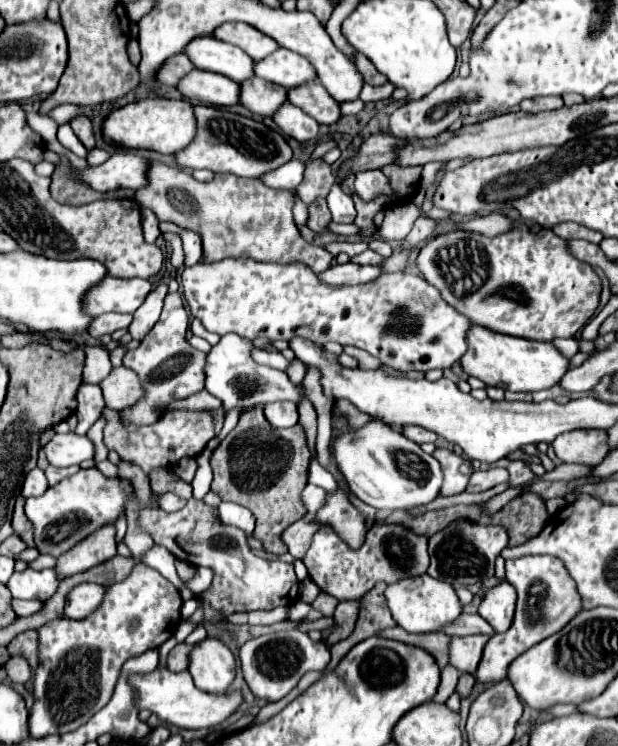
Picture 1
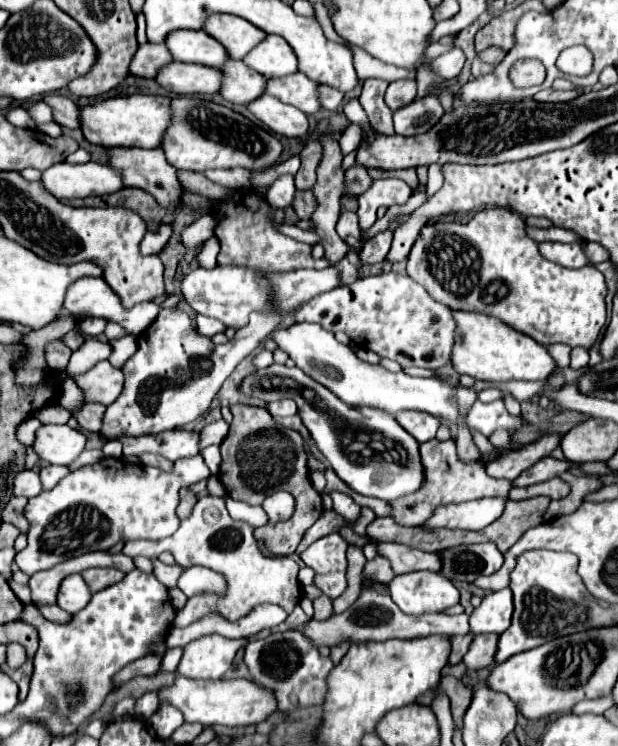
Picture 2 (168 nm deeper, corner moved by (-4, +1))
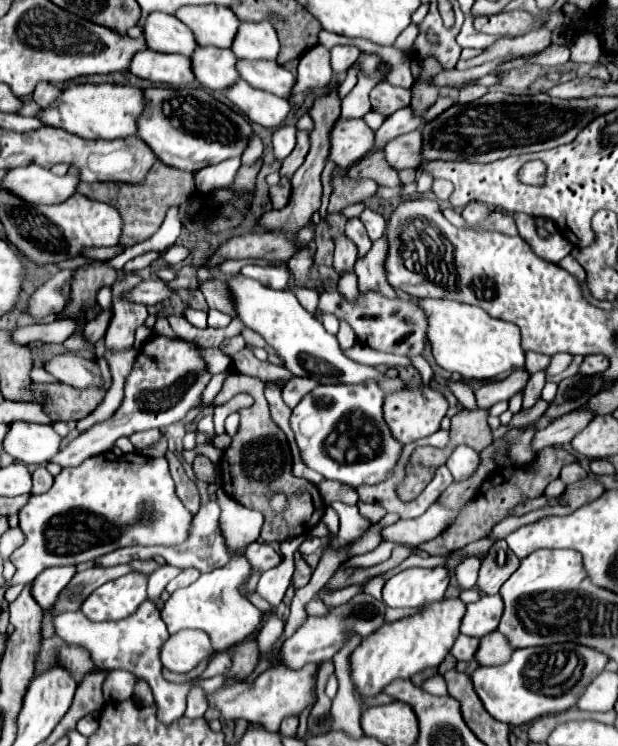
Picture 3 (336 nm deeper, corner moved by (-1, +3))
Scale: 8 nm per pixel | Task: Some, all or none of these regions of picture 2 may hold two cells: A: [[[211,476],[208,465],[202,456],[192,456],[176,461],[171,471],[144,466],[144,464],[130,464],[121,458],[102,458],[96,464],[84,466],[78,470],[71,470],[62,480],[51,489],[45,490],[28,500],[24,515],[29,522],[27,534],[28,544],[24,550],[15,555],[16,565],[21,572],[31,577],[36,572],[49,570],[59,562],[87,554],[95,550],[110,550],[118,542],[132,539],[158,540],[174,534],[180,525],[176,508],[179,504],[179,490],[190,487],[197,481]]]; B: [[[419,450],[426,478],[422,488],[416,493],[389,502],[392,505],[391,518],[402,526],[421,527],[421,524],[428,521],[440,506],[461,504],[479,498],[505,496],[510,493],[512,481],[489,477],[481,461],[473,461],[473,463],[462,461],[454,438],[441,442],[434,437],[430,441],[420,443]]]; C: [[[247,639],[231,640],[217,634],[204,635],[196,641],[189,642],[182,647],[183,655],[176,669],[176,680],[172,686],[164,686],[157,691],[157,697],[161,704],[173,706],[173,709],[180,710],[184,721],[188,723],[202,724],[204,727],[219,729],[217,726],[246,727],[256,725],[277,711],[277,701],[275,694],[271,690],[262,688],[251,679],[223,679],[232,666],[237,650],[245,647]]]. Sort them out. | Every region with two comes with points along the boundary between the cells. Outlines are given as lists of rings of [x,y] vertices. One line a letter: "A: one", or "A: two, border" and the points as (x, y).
A: one
B: one
C: two, border (177, 675), (180, 674), (200, 680), (222, 679)

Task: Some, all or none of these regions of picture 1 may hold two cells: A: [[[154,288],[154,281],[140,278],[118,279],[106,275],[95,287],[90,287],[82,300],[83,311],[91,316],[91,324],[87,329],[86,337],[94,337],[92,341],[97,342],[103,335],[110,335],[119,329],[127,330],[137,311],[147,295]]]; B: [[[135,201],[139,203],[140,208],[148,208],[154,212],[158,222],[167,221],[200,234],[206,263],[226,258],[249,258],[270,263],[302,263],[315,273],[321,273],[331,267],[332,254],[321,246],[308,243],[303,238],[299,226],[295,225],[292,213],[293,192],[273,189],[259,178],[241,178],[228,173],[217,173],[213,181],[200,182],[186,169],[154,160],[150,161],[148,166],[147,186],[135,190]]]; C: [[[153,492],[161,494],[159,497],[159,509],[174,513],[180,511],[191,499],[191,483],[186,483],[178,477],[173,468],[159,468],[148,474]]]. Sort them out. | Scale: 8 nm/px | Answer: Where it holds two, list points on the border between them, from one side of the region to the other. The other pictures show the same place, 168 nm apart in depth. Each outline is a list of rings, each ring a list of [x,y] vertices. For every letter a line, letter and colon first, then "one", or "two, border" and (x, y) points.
A: two, border (132, 315), (121, 312), (104, 312), (91, 318)
B: one
C: two, border (161, 494), (170, 491), (186, 500)

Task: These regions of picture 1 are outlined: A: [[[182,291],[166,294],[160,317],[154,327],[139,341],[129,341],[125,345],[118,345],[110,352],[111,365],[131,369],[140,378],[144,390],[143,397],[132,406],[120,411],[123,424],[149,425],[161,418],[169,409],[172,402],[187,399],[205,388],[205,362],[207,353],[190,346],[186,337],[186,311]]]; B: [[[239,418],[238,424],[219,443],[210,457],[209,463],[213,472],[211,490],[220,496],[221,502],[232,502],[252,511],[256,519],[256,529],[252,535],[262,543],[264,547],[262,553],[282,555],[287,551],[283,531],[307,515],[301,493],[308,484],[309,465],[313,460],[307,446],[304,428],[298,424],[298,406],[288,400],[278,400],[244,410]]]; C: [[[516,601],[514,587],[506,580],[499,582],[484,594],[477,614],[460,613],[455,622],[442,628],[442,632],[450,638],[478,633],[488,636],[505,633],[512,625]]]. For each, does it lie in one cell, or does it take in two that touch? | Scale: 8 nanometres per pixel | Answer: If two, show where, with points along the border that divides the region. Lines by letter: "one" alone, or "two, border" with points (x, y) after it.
A: two, border (139, 344), (122, 357), (123, 363)
B: two, border (263, 406), (263, 414), (273, 426), (283, 428), (297, 424)
C: two, border (476, 614), (487, 623), (495, 633)

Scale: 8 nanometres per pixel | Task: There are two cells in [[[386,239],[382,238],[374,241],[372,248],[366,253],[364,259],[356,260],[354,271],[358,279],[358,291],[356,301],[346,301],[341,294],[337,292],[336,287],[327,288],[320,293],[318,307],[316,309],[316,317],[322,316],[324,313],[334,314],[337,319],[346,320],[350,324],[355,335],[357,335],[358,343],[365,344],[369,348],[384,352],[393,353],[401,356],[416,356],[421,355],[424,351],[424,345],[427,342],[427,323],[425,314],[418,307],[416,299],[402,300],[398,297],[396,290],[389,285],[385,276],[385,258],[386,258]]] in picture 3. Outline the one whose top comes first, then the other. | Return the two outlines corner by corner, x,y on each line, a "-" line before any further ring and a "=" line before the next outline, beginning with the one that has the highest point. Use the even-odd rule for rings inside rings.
386,239
376,240
364,259
356,260
354,271
360,295
376,293
390,299
398,297
398,293
389,285
385,276
386,249
=
336,287
327,288
320,293
316,317
324,313
334,314
337,319
346,320
350,324
358,343
365,344
369,348
401,356
421,355
427,342
427,323
425,314
418,307
416,299
402,300
399,297
390,299
381,294
368,293
357,295
356,301
346,301
337,292

